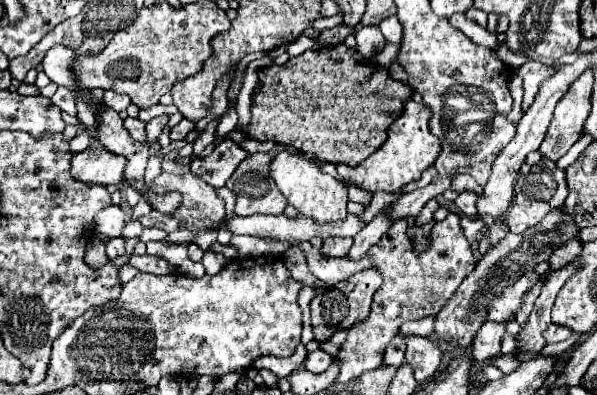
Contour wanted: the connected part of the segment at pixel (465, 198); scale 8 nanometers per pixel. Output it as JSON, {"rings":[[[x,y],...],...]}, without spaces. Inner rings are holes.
{"rings":[[[471,191],[459,193],[459,197],[455,199],[455,205],[457,205],[467,217],[473,217],[473,215],[477,213],[477,197],[475,197]]]}

